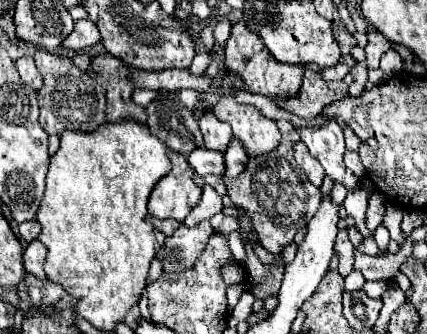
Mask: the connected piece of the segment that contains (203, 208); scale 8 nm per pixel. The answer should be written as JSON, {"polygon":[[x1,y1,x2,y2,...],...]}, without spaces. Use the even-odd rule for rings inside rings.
{"polygon":[[209,185,203,187,203,197,201,201,197,203,197,207,193,207,193,211,187,215,187,219,183,221,187,227,193,227,205,219,211,219,213,215,221,213,223,205,221,205,221,197,217,195,217,191]]}

